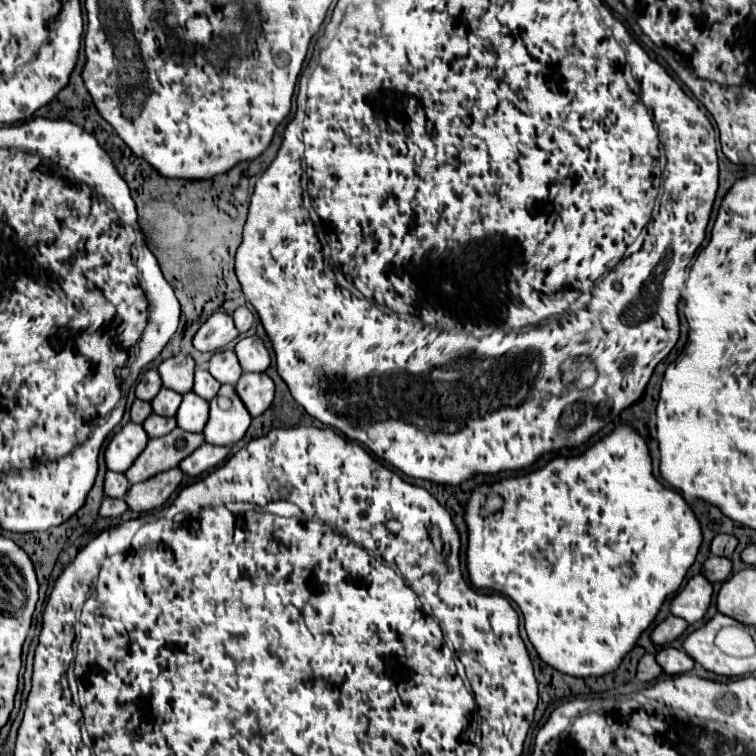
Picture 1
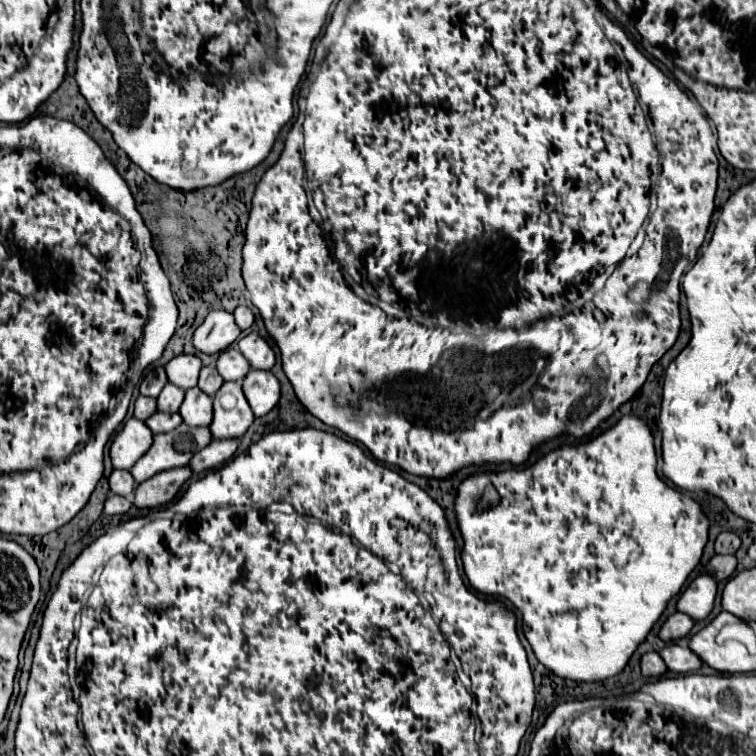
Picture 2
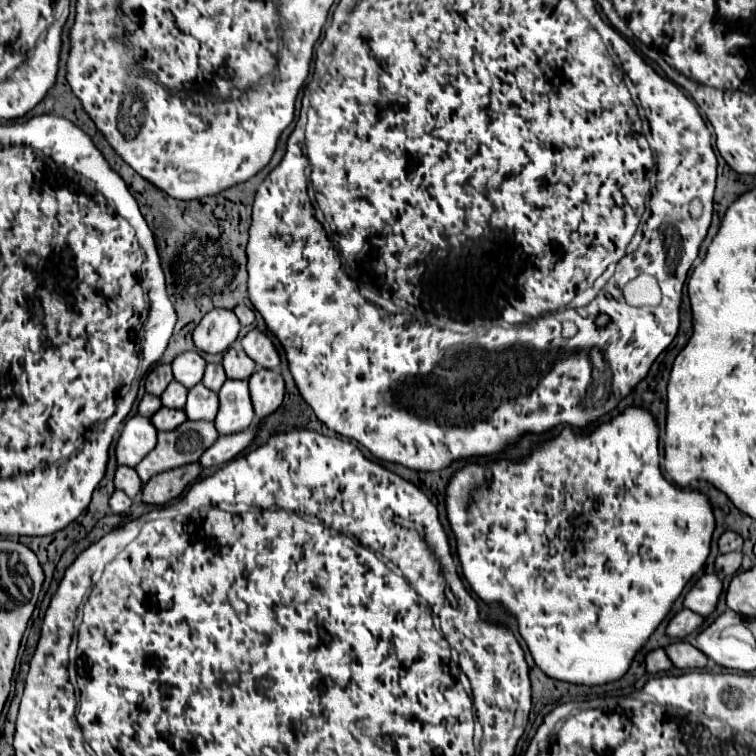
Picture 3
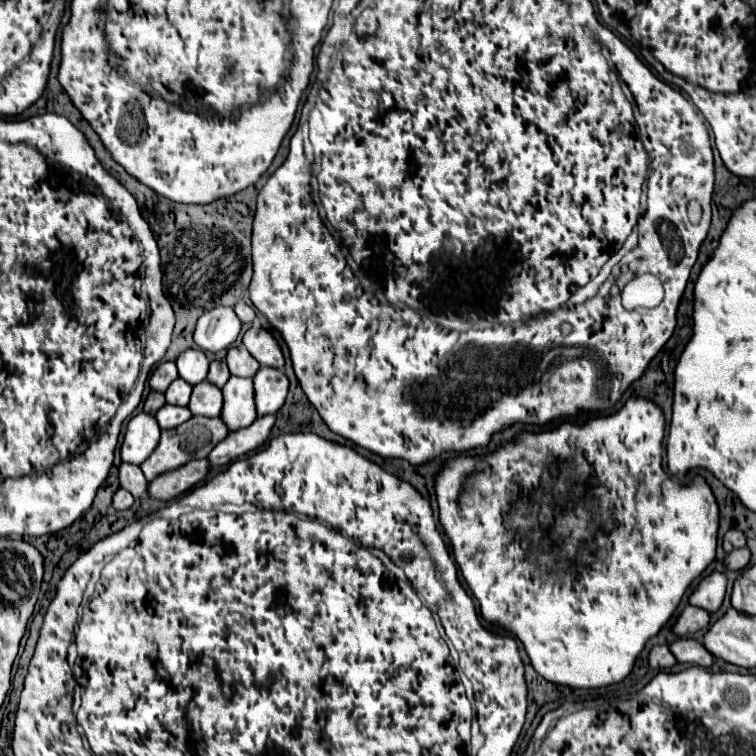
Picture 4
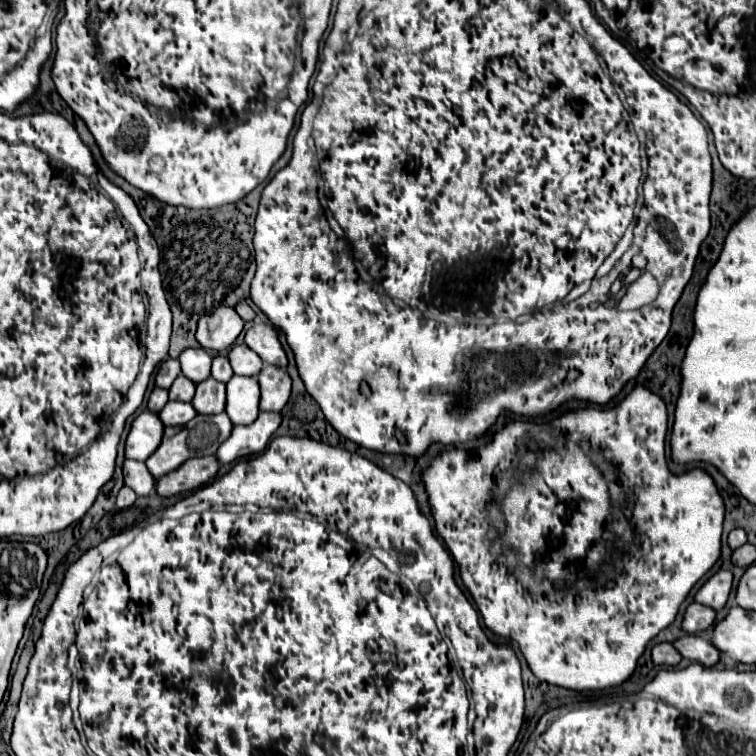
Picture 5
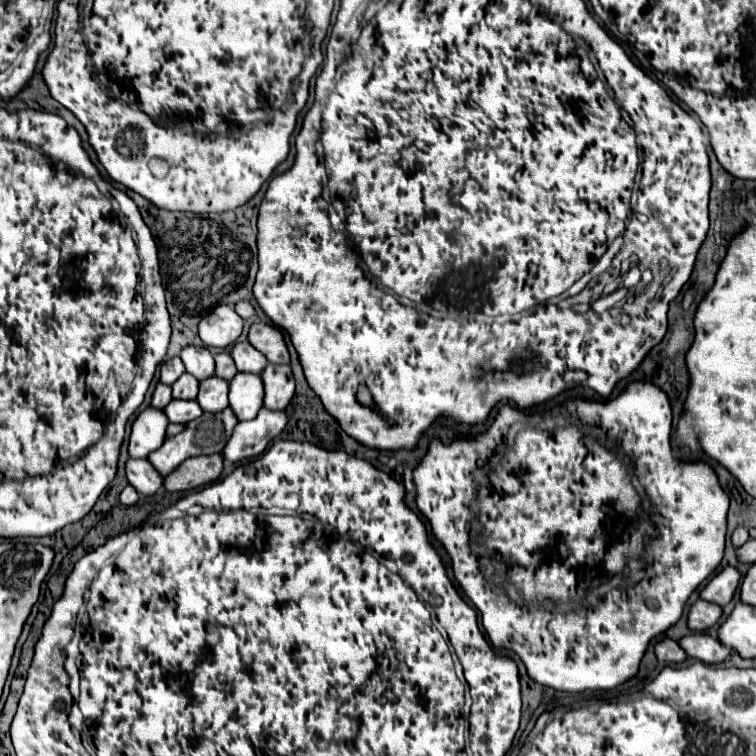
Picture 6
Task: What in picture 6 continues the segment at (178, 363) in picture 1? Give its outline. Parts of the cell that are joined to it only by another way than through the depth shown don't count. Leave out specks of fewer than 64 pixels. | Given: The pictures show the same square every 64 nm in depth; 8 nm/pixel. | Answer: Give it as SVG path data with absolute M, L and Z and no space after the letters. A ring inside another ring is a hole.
M186 346L180 358L186 366L186 372L196 376L198 380L214 376L214 356L206 346Z

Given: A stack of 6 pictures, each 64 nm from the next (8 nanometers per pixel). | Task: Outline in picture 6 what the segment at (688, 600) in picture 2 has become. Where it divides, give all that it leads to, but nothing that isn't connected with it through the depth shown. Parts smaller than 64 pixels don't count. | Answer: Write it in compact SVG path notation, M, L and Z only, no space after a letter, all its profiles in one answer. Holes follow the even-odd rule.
M728 566L706 584L706 588L700 592L700 598L708 600L708 602L718 602L720 606L726 606L732 600L736 588L740 586L740 578L742 576L740 576L738 568Z

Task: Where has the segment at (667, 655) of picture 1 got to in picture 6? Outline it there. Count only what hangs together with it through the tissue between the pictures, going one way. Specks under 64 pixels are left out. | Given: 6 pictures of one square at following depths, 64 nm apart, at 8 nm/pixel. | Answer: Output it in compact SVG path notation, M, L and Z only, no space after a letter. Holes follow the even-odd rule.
M688 634L680 640L680 646L686 650L688 656L698 658L706 664L724 662L734 652L732 648L724 646L718 638L714 638L710 634Z

